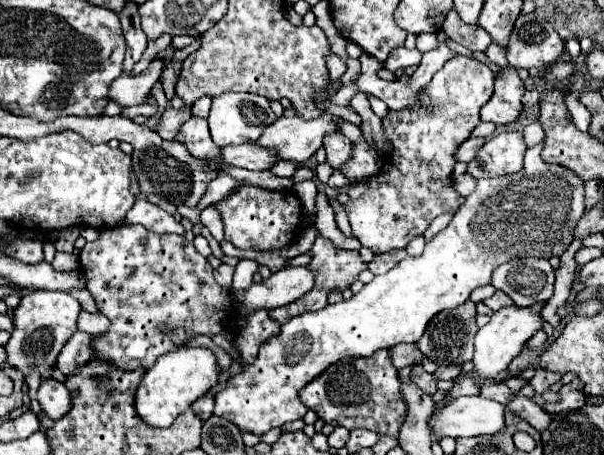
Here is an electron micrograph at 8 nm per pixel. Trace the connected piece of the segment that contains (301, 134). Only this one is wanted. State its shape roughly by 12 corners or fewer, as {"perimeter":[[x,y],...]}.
{"perimeter":[[283,116],[257,144],[279,160],[305,162],[323,146],[341,118]]}

